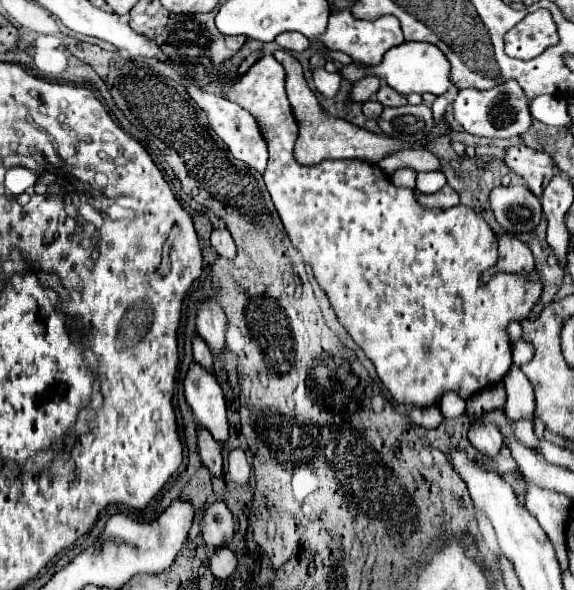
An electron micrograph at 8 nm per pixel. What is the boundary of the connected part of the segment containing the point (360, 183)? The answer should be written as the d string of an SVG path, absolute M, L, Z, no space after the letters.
M266 54L258 62L254 62L244 74L240 74L240 76L234 74L230 80L226 80L222 84L222 96L228 98L230 102L240 104L242 108L246 108L256 118L256 122L260 126L260 132L264 134L264 142L268 144L268 152L270 152L268 168L264 172L264 182L266 182L266 188L268 188L268 192L272 196L272 202L274 202L274 206L278 210L278 216L280 216L280 220L284 224L284 230L286 230L290 242L302 254L304 262L312 266L314 278L318 280L322 290L328 294L330 304L332 304L340 324L346 328L346 332L352 336L352 340L364 350L364 354L370 358L370 362L374 364L382 384L390 390L390 394L394 396L394 400L398 404L404 404L404 406L432 406L432 404L436 404L436 400L440 400L440 396L444 392L456 392L458 396L468 400L470 396L478 394L480 390L502 382L502 378L508 374L508 370L512 366L512 344L510 344L510 336L508 336L506 328L514 320L520 322L520 320L528 318L528 314L532 312L532 308L540 300L540 296L542 296L542 276L540 276L540 272L536 268L530 274L498 272L486 286L482 286L478 282L480 274L486 268L494 266L496 260L498 260L498 236L484 222L484 218L480 218L476 212L468 210L462 204L458 204L454 208L446 208L446 210L422 208L416 202L414 192L410 188L394 186L382 168L378 168L378 166L374 166L374 164L370 164L366 160L328 160L328 162L316 164L316 166L300 166L292 156L292 150L294 150L294 144L296 144L296 138L298 138L298 120L296 120L296 116L292 112L292 106L290 106L290 102L286 98L284 82L286 82L286 72L284 72L282 64L272 54Z

